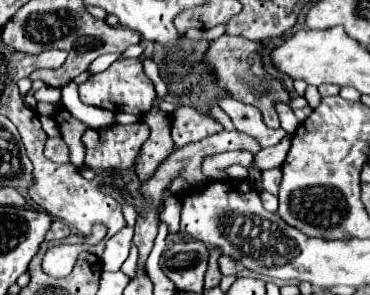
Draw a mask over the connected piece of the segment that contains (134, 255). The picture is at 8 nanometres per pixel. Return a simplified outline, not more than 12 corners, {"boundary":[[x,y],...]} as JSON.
{"boundary":[[132,246],[120,270],[128,278],[138,274],[138,250]]}

